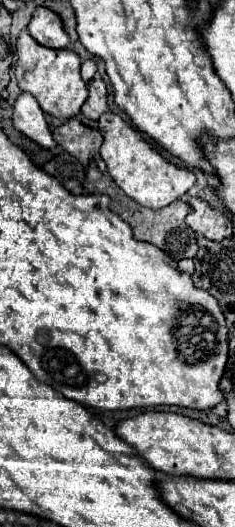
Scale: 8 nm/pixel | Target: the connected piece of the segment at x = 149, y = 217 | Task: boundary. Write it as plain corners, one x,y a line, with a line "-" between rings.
99,172
99,176
85,176
85,192
97,192
97,194
107,194
111,198
111,204
109,208
119,214
125,222
129,222
129,226
133,228
133,236
137,240
143,240
143,242
149,242
149,244
155,244
157,248
161,248
163,252
167,252
173,260
183,260
183,258
193,258
197,254
197,240
195,240
195,234
193,230
185,224
185,216
189,214
189,204
183,202
183,200
175,200
173,204
169,204
167,208
161,208
161,210
151,210
151,208
145,208
145,206
139,206
135,200
127,198
123,194
123,190
119,190
119,186
113,182
113,178
109,176
103,176

